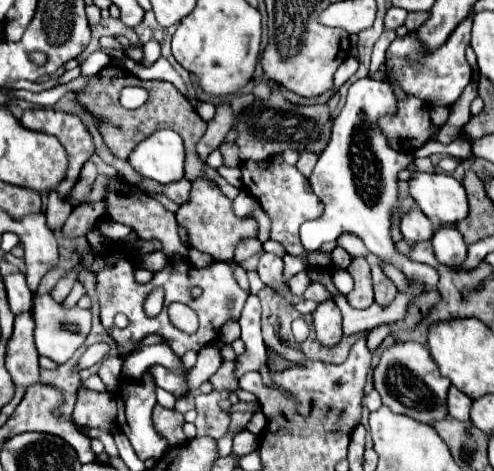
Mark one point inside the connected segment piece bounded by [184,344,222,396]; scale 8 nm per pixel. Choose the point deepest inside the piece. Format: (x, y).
(209, 360)

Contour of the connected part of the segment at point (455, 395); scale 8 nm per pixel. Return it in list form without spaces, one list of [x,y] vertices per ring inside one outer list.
[[[452,386],[448,390],[448,414],[460,422],[470,422],[470,410],[472,410],[472,400],[464,392]]]

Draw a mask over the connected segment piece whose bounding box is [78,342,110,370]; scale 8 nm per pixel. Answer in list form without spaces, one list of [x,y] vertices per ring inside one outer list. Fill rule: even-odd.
[[[106,342],[92,344],[92,346],[82,354],[82,358],[80,358],[80,362],[78,362],[78,370],[90,368],[90,366],[94,366],[96,362],[104,360],[104,358],[108,356],[108,352],[110,352],[110,344],[106,344]]]

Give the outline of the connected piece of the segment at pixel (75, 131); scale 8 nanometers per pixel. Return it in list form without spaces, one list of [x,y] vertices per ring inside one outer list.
[[[32,108],[32,110],[24,110],[20,122],[28,130],[56,136],[60,140],[60,144],[66,148],[66,152],[68,152],[68,174],[62,180],[62,184],[56,188],[60,200],[66,200],[70,196],[74,184],[78,182],[78,176],[80,176],[80,170],[82,170],[84,162],[88,162],[94,156],[94,138],[90,134],[90,130],[86,128],[86,124],[76,114],[68,114],[68,112],[60,112],[60,110],[52,110],[52,108]]]

